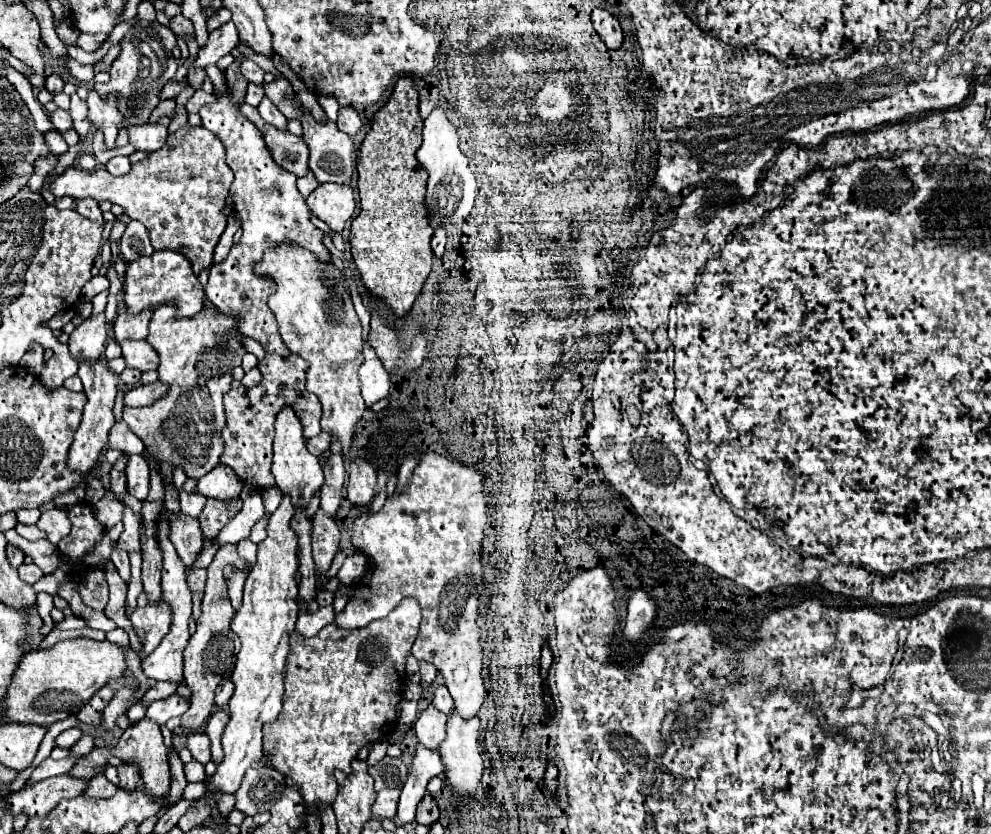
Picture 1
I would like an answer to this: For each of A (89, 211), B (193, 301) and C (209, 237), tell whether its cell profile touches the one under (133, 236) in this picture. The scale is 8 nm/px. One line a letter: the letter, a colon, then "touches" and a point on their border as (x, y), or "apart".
A: apart
B: touches (141, 257)
C: touches (146, 232)

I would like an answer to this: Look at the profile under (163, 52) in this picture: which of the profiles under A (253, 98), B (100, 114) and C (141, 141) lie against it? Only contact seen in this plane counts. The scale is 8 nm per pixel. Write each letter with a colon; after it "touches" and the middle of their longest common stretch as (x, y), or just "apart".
A: apart
B: touches (116, 104)
C: touches (137, 124)

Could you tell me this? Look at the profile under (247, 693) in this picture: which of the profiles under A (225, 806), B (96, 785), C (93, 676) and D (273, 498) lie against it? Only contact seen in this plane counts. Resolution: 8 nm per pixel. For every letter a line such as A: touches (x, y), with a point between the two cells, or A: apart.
A: touches (224, 793)
B: apart
C: apart
D: touches (277, 506)

